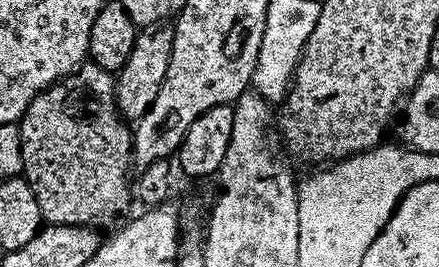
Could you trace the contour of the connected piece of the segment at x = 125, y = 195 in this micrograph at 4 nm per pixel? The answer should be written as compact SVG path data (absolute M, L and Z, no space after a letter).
M86 63L80 65L52 89L44 89L21 116L21 146L23 147L23 176L39 202L45 225L88 225L102 227L116 213L121 213L131 201L131 158L133 135L130 126L117 109L117 82L114 74L103 67Z

